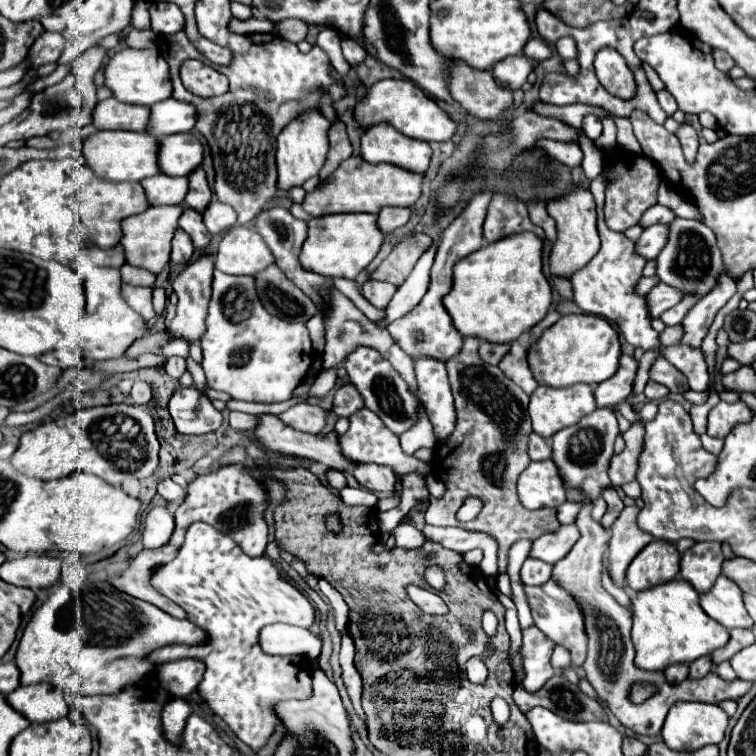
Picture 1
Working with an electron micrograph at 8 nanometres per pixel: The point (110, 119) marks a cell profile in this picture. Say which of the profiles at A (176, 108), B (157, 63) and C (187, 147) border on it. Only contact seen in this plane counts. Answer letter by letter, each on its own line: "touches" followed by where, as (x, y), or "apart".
A: touches (148, 120)
B: touches (130, 103)
C: apart

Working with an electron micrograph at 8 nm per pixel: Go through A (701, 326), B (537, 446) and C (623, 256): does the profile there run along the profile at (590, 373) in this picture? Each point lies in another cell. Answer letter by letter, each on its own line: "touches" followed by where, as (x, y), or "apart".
A: apart
B: apart
C: touches (605, 319)

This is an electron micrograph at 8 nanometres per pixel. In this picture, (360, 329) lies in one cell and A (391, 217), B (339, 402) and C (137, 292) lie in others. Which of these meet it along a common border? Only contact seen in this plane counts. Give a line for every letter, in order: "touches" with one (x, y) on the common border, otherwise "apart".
A: apart
B: apart
C: apart

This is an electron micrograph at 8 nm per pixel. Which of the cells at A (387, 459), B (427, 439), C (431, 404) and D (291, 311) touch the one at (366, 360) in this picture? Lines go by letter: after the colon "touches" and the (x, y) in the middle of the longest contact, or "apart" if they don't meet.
A: touches (381, 420)
B: touches (414, 424)
C: touches (418, 399)
D: apart

